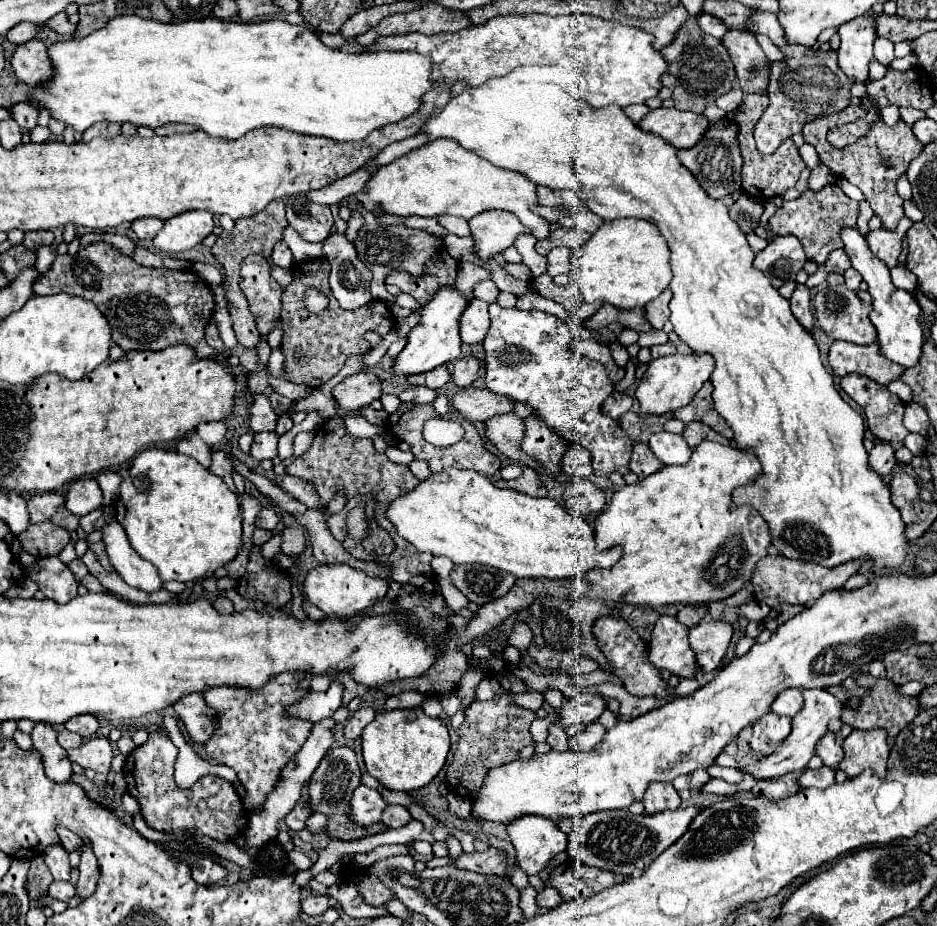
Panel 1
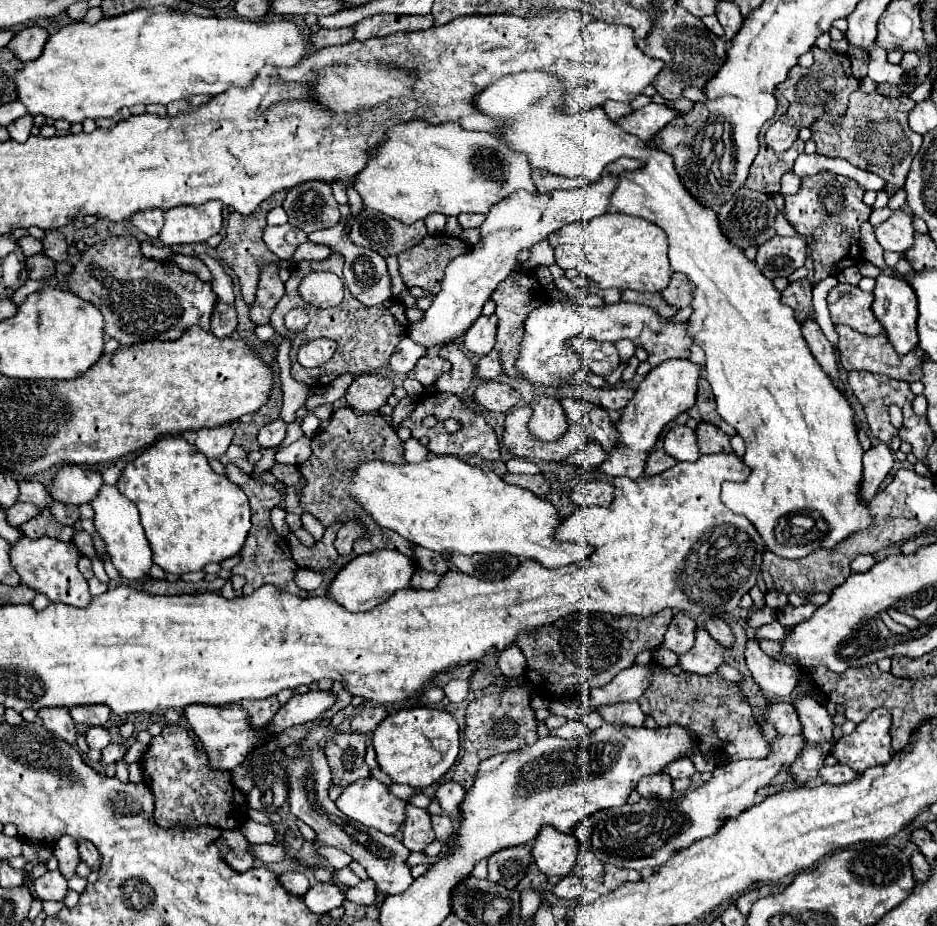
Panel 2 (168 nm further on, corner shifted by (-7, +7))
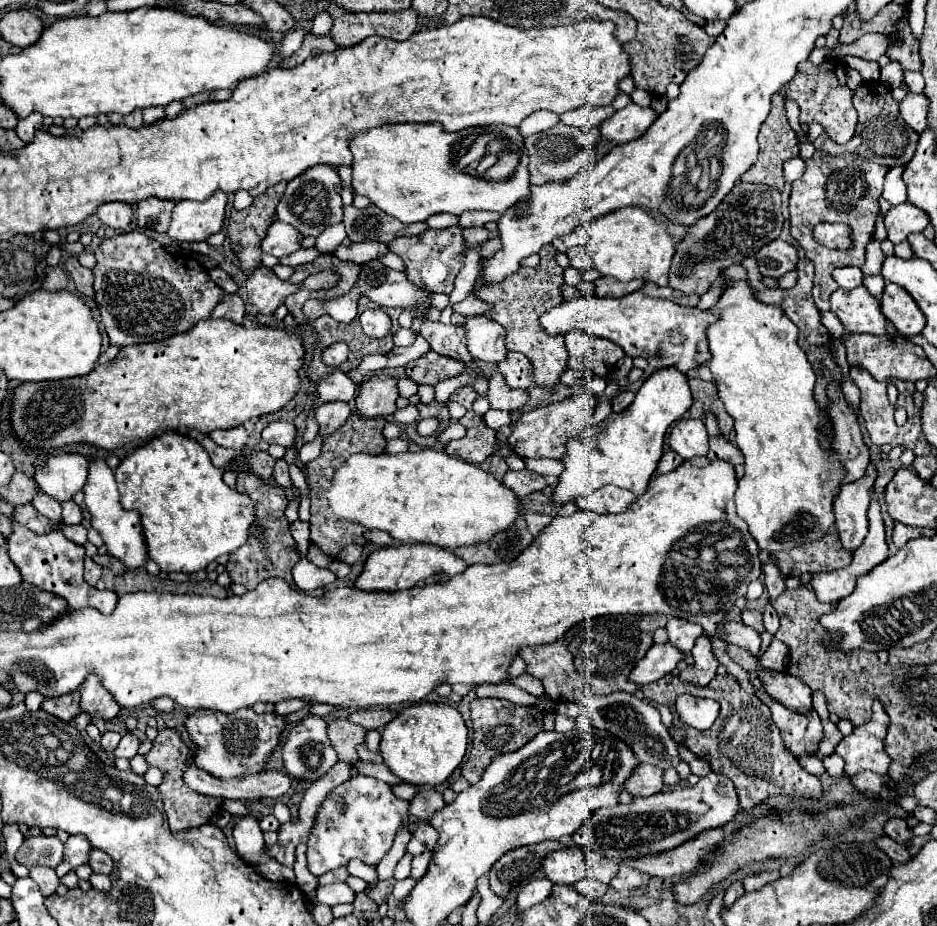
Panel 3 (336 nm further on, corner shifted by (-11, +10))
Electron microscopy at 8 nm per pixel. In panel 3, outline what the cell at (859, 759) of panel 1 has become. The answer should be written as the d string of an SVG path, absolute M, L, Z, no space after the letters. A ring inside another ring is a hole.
M879 701L873 705L873 717L869 723L853 729L851 735L843 737L835 753L845 759L845 773L857 775L861 771L873 771L887 775L891 759L883 749L883 737L887 735L887 713Z

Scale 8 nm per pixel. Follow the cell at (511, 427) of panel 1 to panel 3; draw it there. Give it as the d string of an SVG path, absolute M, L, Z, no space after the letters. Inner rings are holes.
M577 393L563 401L535 407L517 419L513 433L509 435L509 447L521 459L531 459L531 457L561 459L563 453L567 453L567 441L571 437L581 435L587 429L587 421L595 413L595 407L597 407L597 399L591 393Z

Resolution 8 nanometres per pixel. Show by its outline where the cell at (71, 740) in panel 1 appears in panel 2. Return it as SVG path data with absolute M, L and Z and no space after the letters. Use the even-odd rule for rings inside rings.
M93 726L87 730L87 744L89 748L95 748L95 750L103 750L107 744L111 744L111 734L101 728L101 726Z

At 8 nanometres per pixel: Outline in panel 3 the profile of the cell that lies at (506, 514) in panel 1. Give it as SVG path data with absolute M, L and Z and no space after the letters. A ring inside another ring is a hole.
M407 451L407 453L355 453L351 455L335 473L331 489L325 493L335 515L361 523L367 529L387 531L395 541L403 543L431 543L437 547L465 547L491 541L495 533L515 527L517 517L521 517L523 505L507 485L495 479L489 471L471 465L463 459L451 457L443 451Z

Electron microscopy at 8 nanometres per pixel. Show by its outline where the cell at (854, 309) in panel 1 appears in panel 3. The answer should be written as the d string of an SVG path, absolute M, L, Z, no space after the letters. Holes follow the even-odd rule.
M863 285L851 291L837 289L831 295L831 311L841 319L845 331L871 335L887 333L887 319L879 309L879 301Z

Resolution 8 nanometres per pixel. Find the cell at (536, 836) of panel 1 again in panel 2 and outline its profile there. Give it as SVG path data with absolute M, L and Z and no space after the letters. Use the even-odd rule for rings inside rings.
M543 828L533 844L533 858L545 876L569 876L577 862L579 844L573 834Z

